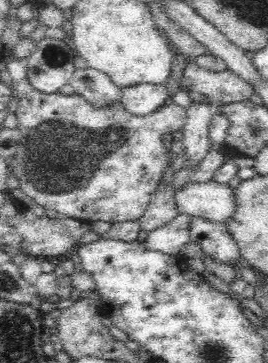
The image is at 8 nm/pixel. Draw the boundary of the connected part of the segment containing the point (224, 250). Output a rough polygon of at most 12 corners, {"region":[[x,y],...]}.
{"region":[[191,219],[190,242],[234,265],[240,252],[226,227]]}

